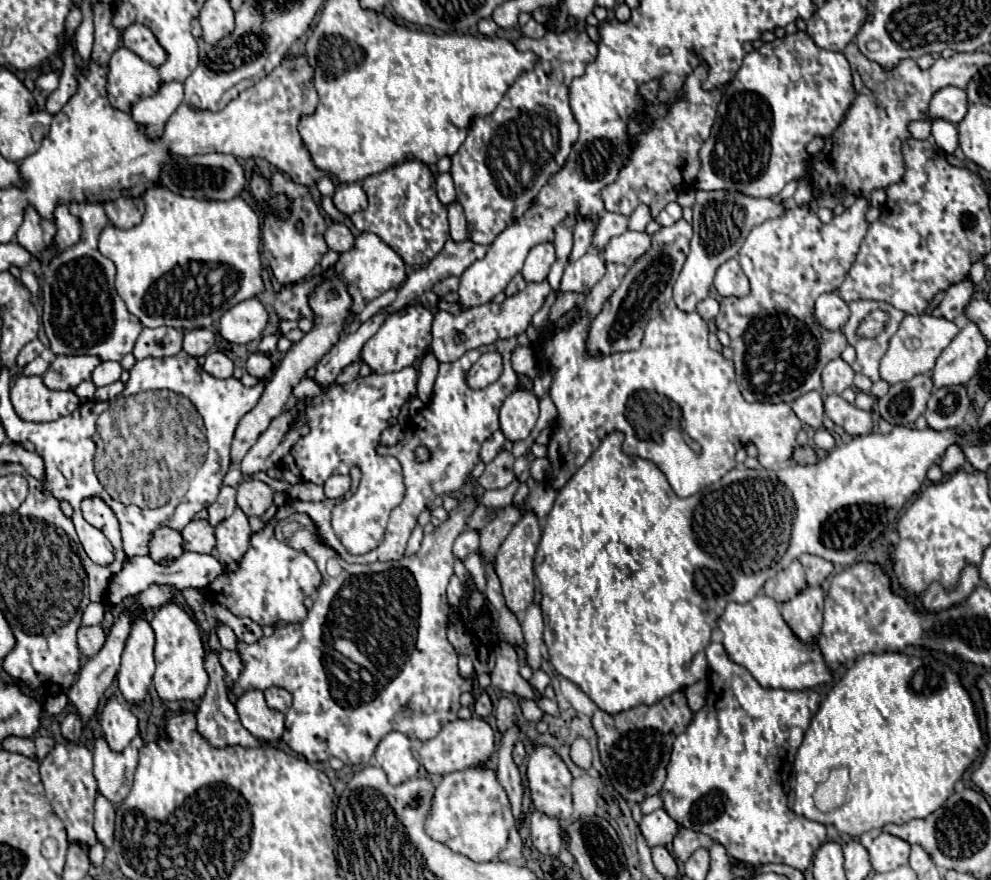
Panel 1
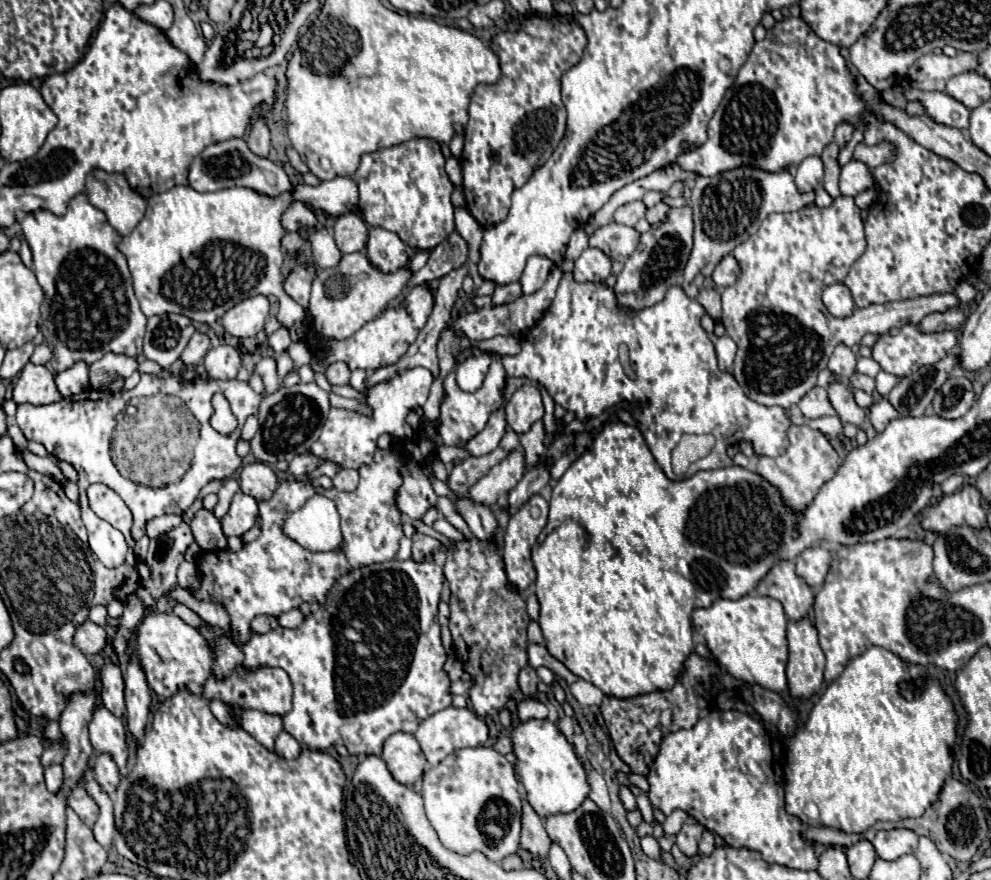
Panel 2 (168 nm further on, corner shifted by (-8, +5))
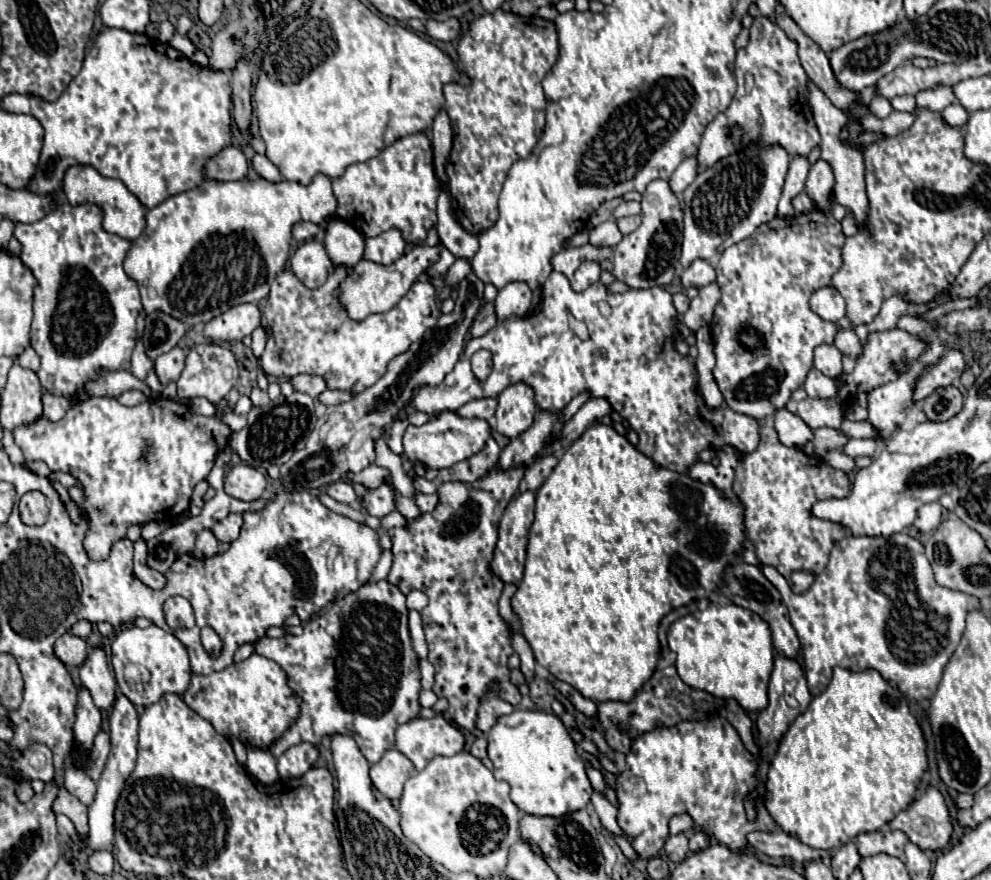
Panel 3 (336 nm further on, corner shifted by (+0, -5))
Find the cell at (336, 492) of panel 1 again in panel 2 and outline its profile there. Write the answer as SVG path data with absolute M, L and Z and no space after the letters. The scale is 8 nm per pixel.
M340 470L334 476L334 488L336 490L352 492L356 486L358 486L358 472L356 470Z

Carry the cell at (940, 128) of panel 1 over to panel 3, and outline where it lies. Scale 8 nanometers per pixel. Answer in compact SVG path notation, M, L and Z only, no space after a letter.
M950 104L950 106L942 112L942 116L944 116L946 124L958 126L958 128L962 128L962 126L966 124L966 120L968 120L968 112L966 112L964 106L960 106L960 104Z

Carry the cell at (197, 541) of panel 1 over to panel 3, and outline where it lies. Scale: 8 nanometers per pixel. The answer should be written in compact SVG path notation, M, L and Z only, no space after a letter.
M202 530L198 534L198 538L196 538L196 546L194 546L192 554L196 558L200 558L200 560L218 554L218 540L216 540L216 536L210 530Z

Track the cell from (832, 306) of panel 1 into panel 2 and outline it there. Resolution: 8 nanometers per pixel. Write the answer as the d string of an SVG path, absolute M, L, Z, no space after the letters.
M844 284L826 286L822 292L822 302L828 308L828 312L836 318L846 318L846 316L852 316L854 312L852 294Z

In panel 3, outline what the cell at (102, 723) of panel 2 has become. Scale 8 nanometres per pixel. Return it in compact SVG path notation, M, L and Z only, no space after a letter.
M78 686L78 694L76 694L76 724L74 724L74 738L76 742L90 750L94 736L98 734L98 730L102 728L102 716L100 710L94 706L92 696L88 694L88 690L84 686Z

